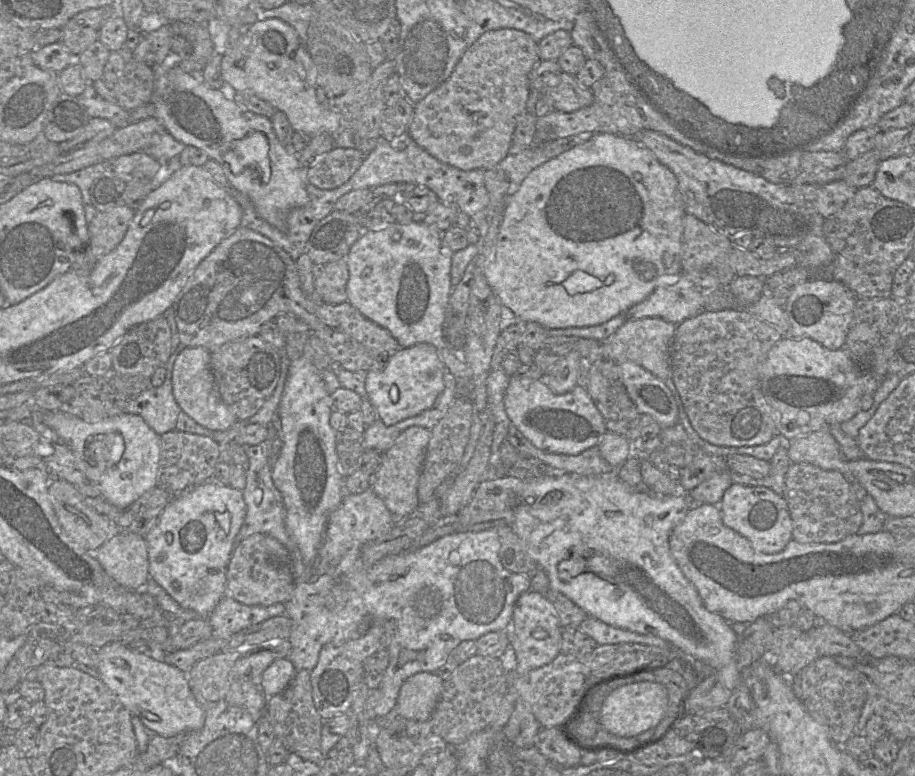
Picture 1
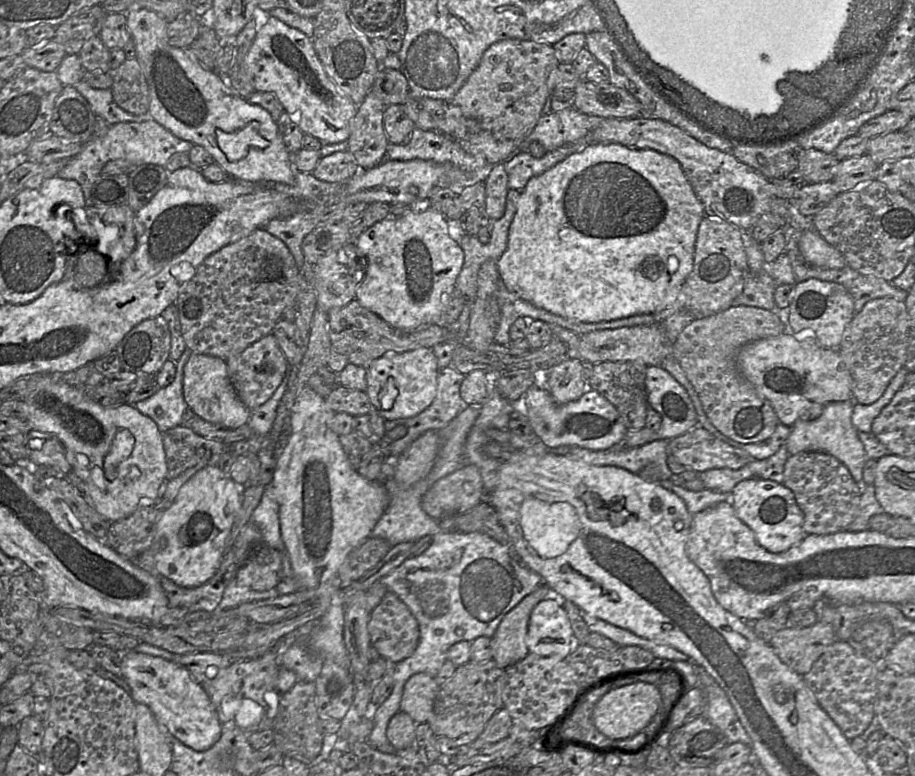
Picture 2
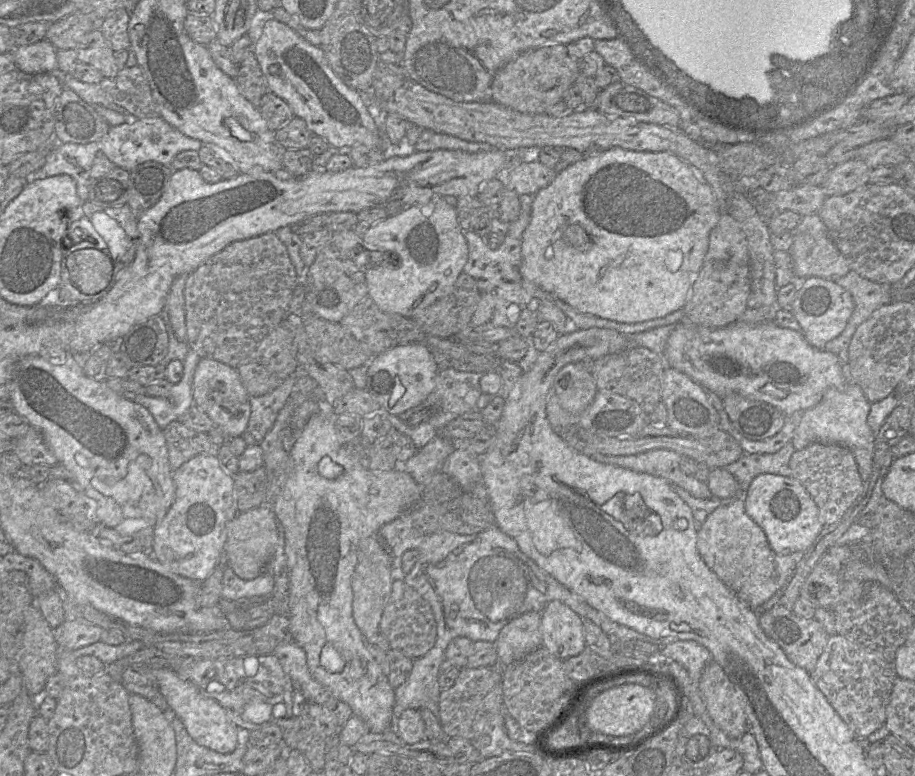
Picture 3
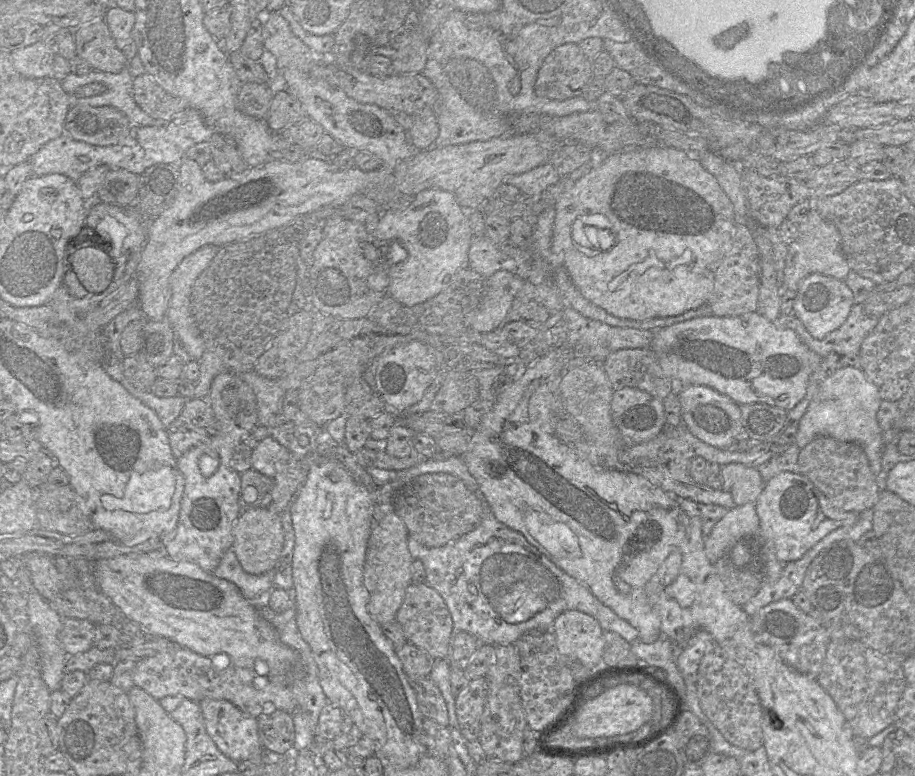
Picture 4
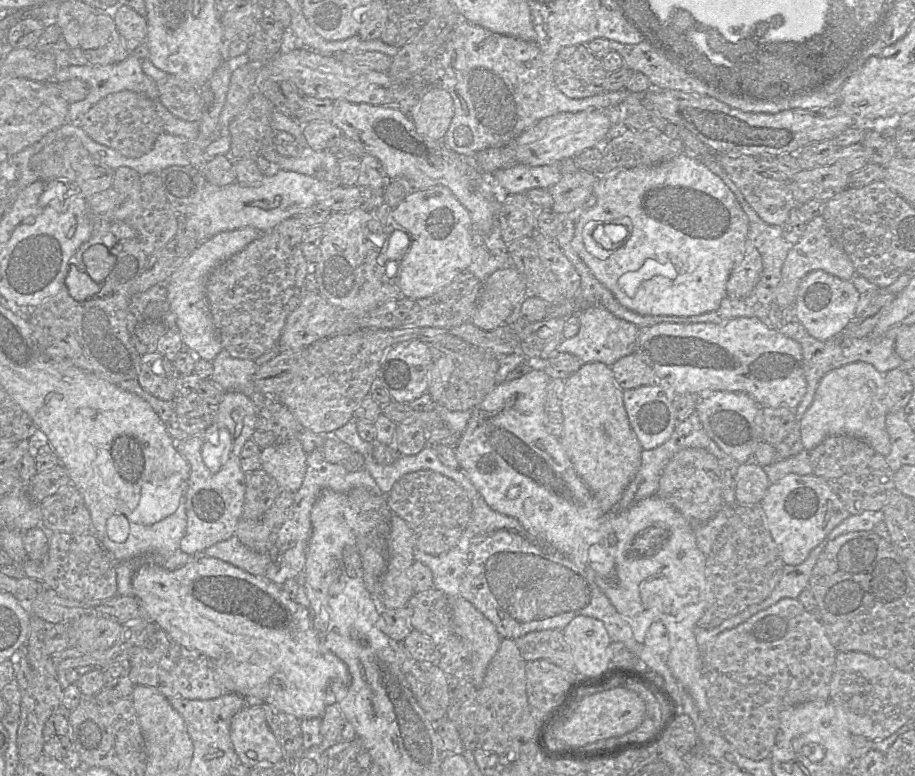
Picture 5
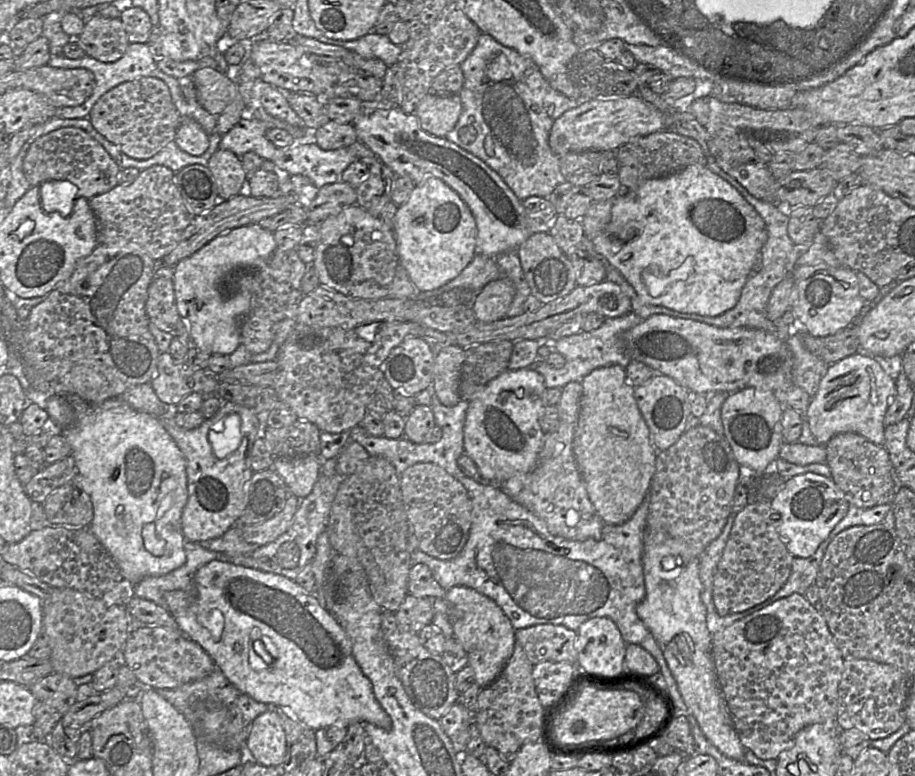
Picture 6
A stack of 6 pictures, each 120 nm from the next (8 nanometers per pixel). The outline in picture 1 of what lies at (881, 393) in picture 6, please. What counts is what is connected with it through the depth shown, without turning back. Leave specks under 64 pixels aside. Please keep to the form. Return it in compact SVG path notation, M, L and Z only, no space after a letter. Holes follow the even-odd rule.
M830 427L791 439L789 458L792 464L808 463L824 470L839 471L849 481L855 479L850 470L850 461L840 450Z

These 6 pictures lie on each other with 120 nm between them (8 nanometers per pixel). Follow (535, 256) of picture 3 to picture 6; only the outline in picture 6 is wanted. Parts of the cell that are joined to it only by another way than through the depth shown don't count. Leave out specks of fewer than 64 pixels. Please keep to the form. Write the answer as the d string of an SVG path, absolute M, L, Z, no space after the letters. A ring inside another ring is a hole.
M701 164L689 165L682 170L643 182L636 190L623 191L614 198L611 220L605 230L593 239L595 250L603 256L605 264L617 269L634 288L646 304L662 306L680 313L697 314L707 317L719 316L732 309L739 301L742 289L752 274L757 255L767 240L767 228L763 218L744 197L726 180Z

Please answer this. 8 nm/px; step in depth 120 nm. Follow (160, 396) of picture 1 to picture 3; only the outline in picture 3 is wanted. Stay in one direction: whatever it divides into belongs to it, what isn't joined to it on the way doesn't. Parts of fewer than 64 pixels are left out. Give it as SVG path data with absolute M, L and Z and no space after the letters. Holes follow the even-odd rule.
M195 351L188 352L183 361L183 376L180 382L173 385L171 392L165 397L136 396L135 403L145 407L154 417L159 427L164 430L170 423L179 421L194 405L193 377L201 357Z

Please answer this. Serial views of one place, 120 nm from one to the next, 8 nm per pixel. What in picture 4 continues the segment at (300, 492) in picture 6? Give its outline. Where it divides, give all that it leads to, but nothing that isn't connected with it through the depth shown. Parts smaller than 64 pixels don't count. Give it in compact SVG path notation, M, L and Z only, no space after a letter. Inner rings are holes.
M269 436L260 441L252 451L252 468L263 475L273 478L277 463L287 463L290 451L273 437Z

